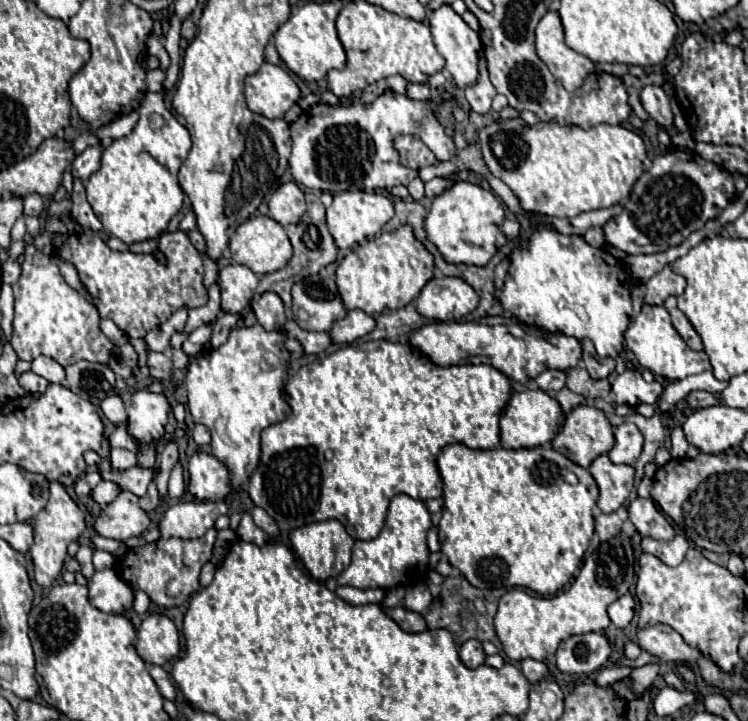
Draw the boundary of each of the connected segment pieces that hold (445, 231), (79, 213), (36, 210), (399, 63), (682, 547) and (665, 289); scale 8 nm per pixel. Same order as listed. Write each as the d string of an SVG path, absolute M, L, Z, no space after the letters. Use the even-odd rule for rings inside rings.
M455 181L449 189L433 199L429 215L425 219L425 231L427 239L437 245L437 249L449 263L485 267L493 259L493 255L507 243L507 237L501 231L503 221L505 209L501 199L493 191L487 191L481 185L469 181Z
M75 179L75 181L73 181L71 201L73 201L71 215L77 219L77 223L83 225L83 227L89 227L89 229L93 229L93 231L101 231L101 223L99 223L99 219L95 217L91 205L89 205L89 201L87 201L85 183L83 183L81 179Z
M39 193L25 195L25 197L23 197L23 203L25 203L25 215L39 217L39 215L43 215L43 211L45 211L45 201L43 201L43 195L39 195Z
M365 1L345 3L337 17L337 33L347 53L347 67L343 71L329 71L327 75L329 87L337 97L355 95L391 75L403 75L411 83L425 83L445 67L445 59L437 53L425 21L399 17Z
M677 535L673 541L657 541L651 537L643 537L641 547L645 553L651 553L651 555L659 557L663 563L677 567L685 559L685 553L689 549L689 541L683 535Z
M669 267L659 271L647 281L647 293L645 293L645 303L649 305L663 305L663 301L669 295L681 295L685 289L685 279L677 273L673 273Z

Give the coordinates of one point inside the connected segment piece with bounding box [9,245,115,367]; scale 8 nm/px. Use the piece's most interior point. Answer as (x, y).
(51, 318)

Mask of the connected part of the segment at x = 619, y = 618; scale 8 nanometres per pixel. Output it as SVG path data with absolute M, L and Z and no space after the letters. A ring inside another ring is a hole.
M631 593L619 597L615 603L609 605L609 617L613 625L617 625L619 629L625 629L631 623L633 615L635 615L635 599L631 597Z

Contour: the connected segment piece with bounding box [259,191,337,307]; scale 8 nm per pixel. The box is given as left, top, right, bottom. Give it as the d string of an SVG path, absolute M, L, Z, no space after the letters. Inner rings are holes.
M309 191L305 193L305 199L307 199L307 211L301 217L301 221L295 223L295 225L287 225L285 227L285 233L291 239L291 245L293 245L293 257L291 257L291 261L283 269L279 269L275 273L269 273L269 275L263 275L259 279L259 291L261 293L263 291L275 291L281 297L281 301L285 303L285 307L291 305L289 291L291 291L291 285L297 279L303 279L305 275L319 273L323 267L327 267L329 263L333 263L337 259L337 247L335 247L335 243L331 239L331 233L327 231L327 225L325 225L325 207L323 207L321 199L317 195L313 195L313 193L309 193Z

